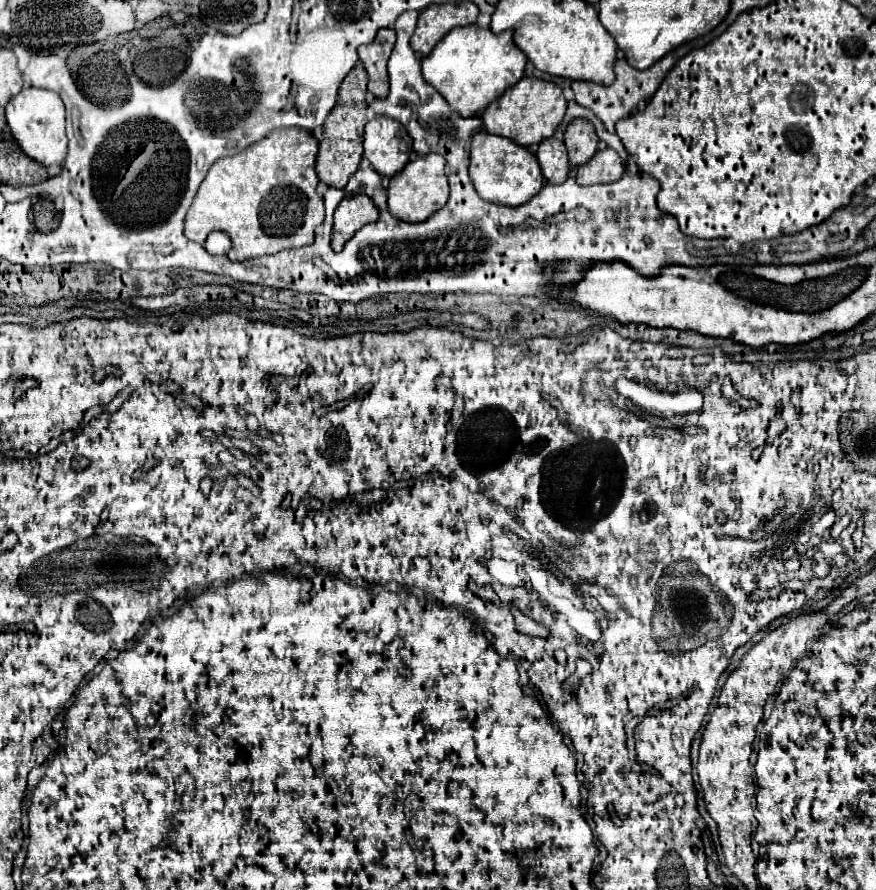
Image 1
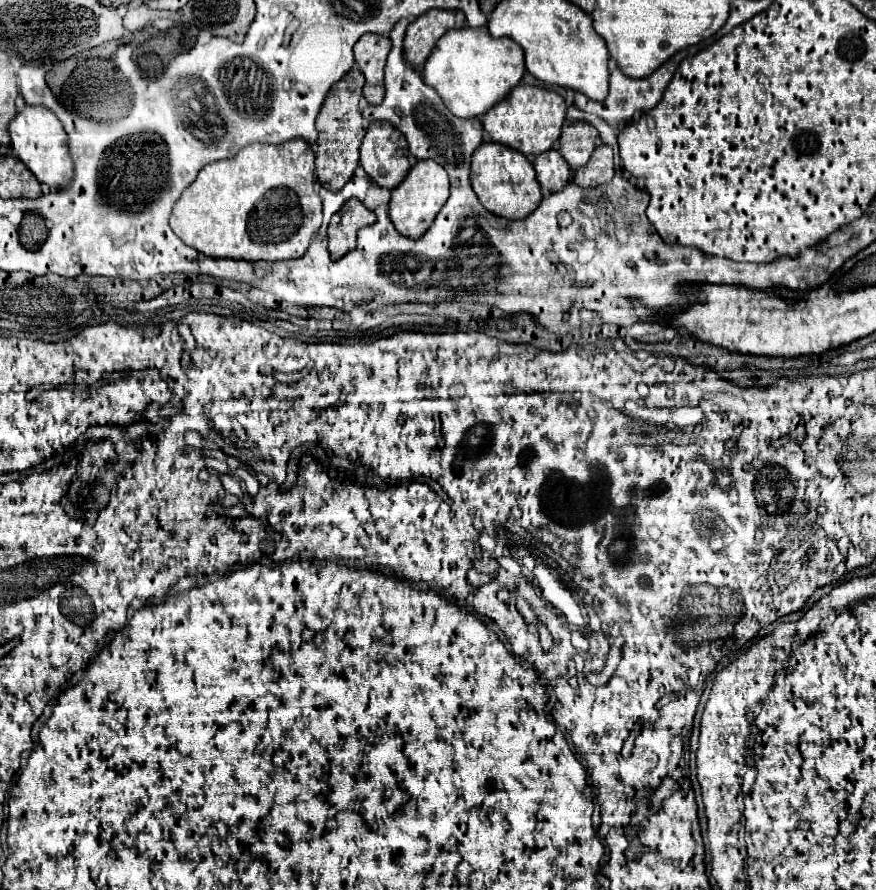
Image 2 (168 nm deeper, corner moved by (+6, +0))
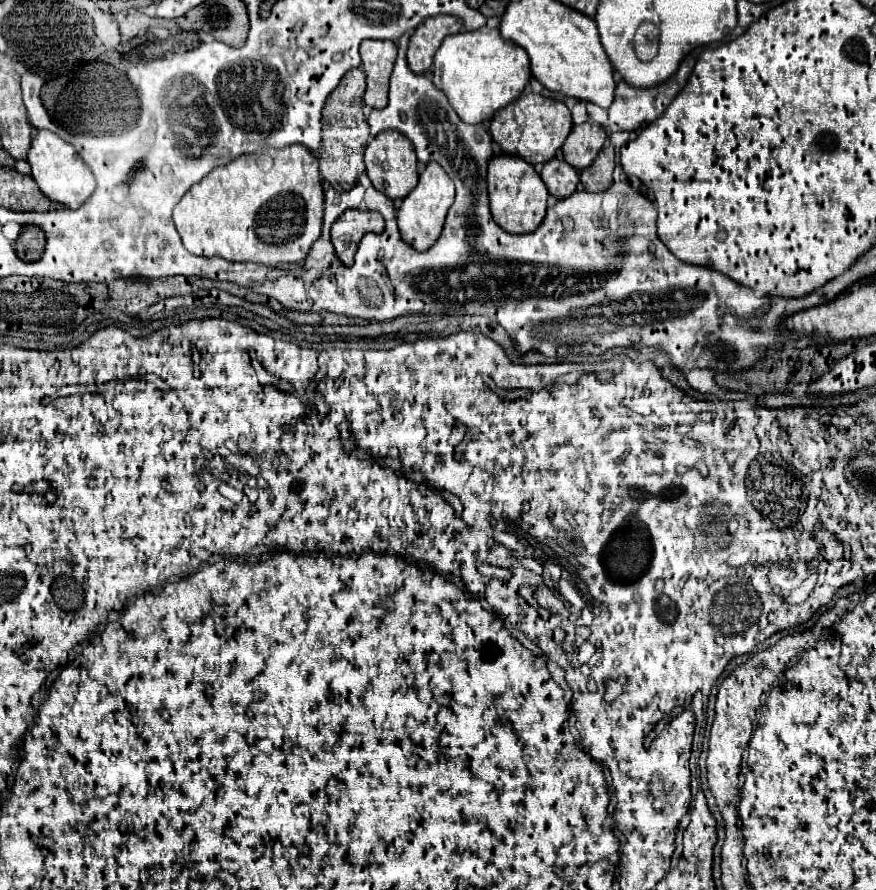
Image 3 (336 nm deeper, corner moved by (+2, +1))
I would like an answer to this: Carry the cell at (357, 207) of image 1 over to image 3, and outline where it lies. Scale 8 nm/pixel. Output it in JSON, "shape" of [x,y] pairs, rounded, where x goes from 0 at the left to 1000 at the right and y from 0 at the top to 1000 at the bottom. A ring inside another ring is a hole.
{"shape":[[[422,236],[393,238],[379,252],[379,274],[384,288],[390,292],[393,299],[402,299],[413,265],[420,261],[434,263],[436,258],[438,258],[438,245],[432,238],[422,238]]]}

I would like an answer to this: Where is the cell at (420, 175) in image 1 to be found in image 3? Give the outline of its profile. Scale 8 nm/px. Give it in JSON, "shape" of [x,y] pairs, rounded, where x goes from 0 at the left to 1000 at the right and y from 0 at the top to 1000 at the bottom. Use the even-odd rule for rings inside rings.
{"shape":[[[491,182],[484,189],[484,193],[479,196],[477,209],[473,211],[473,216],[468,216],[454,234],[454,256],[457,256],[459,270],[477,283],[489,281],[505,263],[507,245],[509,245],[516,227],[518,227],[518,204],[509,198],[509,193],[505,191],[502,184]]]}

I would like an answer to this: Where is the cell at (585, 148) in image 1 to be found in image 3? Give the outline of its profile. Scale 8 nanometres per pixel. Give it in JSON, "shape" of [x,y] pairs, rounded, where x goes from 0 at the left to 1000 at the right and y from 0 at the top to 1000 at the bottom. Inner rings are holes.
{"shape":[[[680,137],[658,139],[642,164],[644,180],[658,191],[671,189],[687,169],[692,155],[692,146]]]}

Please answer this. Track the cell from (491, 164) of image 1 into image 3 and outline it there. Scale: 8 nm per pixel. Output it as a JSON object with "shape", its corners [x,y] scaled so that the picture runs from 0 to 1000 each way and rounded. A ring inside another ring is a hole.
{"shape":[[[564,175],[557,184],[557,220],[564,249],[580,263],[605,263],[623,243],[626,213],[607,184],[589,175]]]}

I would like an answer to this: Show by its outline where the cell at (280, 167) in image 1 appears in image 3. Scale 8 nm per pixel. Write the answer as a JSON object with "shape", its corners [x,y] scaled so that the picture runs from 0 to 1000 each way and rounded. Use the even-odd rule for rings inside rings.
{"shape":[[[336,162],[331,166],[301,166],[301,173],[311,178],[311,189],[299,191],[292,173],[274,175],[258,187],[244,189],[231,204],[221,207],[205,229],[199,234],[201,258],[208,274],[221,288],[251,288],[263,294],[292,294],[315,299],[322,294],[345,294],[365,267],[368,240],[370,240],[370,213],[363,191],[363,180],[352,166]]]}

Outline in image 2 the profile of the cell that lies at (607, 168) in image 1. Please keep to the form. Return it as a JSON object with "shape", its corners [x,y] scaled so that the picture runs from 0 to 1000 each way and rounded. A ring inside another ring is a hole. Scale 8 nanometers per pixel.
{"shape":[[[685,163],[678,167],[674,181],[658,190],[655,206],[662,210],[683,210],[694,206],[701,199],[701,183],[699,183],[699,165]]]}

